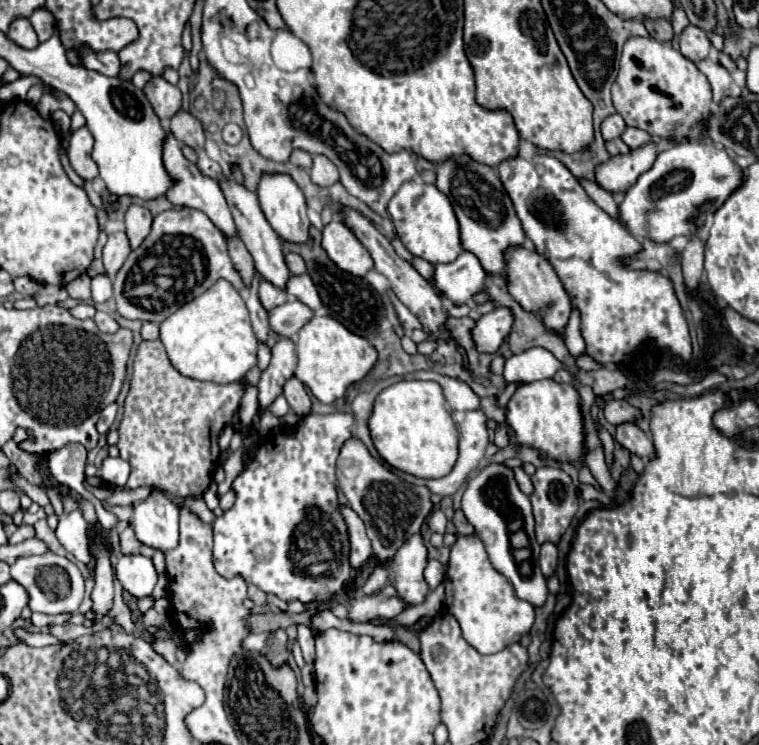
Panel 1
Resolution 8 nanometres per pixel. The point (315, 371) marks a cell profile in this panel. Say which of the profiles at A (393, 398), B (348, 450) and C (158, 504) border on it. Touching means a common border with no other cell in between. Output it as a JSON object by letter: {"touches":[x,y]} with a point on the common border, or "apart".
{"A":"apart","B":"apart","C":"apart"}

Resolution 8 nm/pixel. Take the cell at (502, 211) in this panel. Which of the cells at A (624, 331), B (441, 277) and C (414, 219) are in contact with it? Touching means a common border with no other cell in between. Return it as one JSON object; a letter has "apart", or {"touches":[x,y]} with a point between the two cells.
{"A":{"touches":[511,204]},"B":{"touches":[477,260]},"C":{"touches":[453,212]}}

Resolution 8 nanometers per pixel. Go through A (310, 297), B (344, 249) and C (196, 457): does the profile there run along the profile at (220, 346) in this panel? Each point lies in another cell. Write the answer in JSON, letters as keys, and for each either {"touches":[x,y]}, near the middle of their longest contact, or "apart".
{"A":"apart","B":"apart","C":{"touches":[199,379]}}

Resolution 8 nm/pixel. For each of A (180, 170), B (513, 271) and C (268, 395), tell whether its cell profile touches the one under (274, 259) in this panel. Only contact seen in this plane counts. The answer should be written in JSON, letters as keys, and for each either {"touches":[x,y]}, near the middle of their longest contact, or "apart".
{"A":{"touches":[229,208]},"B":"apart","C":"apart"}

